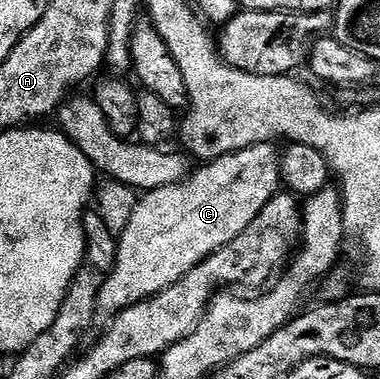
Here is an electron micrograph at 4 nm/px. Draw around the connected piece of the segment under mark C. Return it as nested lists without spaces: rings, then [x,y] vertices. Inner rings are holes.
[[[273,143],[264,145],[252,145],[251,147],[243,147],[243,151],[235,151],[228,153],[222,157],[216,158],[212,163],[205,163],[202,169],[194,168],[189,176],[181,182],[180,185],[168,185],[167,187],[159,187],[151,189],[140,194],[135,211],[131,214],[130,222],[122,231],[117,239],[117,258],[115,259],[115,267],[100,282],[97,290],[97,316],[101,319],[112,319],[120,315],[127,307],[131,307],[135,303],[145,301],[149,297],[154,297],[156,293],[161,293],[167,287],[171,287],[175,283],[179,283],[179,279],[183,279],[187,274],[195,268],[199,263],[206,261],[215,251],[219,251],[227,243],[231,243],[239,235],[243,235],[243,231],[247,231],[247,227],[251,227],[251,223],[255,219],[255,215],[259,215],[259,211],[263,211],[263,207],[267,207],[267,203],[273,197],[277,196],[282,188],[281,184],[281,158],[279,156],[278,146]]]

